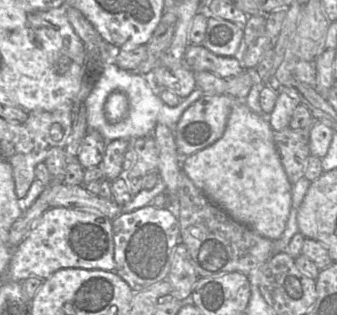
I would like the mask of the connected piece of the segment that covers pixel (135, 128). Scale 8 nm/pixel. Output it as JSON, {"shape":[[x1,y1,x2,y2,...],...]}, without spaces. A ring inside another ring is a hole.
{"shape":[[108,64,85,101,87,126,89,130,98,131,107,142,116,139,132,141,136,138,153,136,155,127,158,124,166,125,175,135,178,121,184,111,203,95,205,93,200,88,196,88,188,97,181,99,177,106,171,107,166,105,159,95,154,93,144,75,123,70,116,64],[114,91,122,92,127,96,129,109,123,120,110,124,104,116,103,108,107,97]]}

